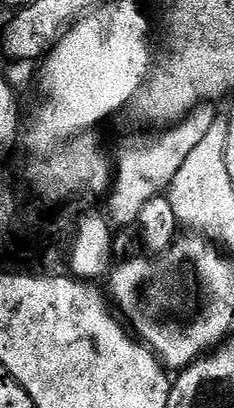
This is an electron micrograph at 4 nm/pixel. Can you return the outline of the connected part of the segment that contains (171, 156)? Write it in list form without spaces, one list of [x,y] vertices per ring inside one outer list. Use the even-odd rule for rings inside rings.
[[[204,102],[177,124],[162,129],[147,140],[129,140],[122,144],[113,168],[113,181],[109,190],[107,216],[114,227],[134,227],[140,218],[141,209],[150,199],[162,196],[171,187],[172,180],[189,158],[190,152],[209,134],[217,118],[214,105]]]

